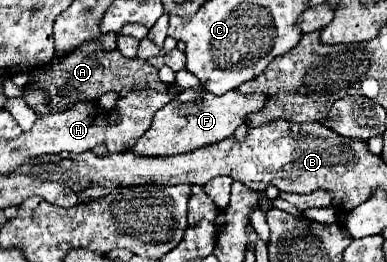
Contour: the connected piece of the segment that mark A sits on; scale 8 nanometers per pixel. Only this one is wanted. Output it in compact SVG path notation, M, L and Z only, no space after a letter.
M91 39L83 47L77 47L71 53L63 55L63 59L59 59L49 69L39 69L35 75L31 75L25 87L25 103L39 117L43 117L43 115L65 111L73 107L77 101L99 99L103 93L109 93L109 91L115 91L123 97L129 91L143 91L143 89L167 91L169 85L165 85L157 77L157 69L151 67L145 59L139 59L139 57L127 59L117 49L105 51L97 39Z

